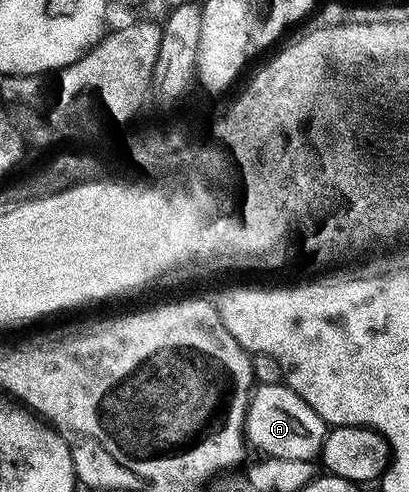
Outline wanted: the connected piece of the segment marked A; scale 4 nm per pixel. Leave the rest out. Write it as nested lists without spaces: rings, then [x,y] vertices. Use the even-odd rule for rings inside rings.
[[[283,383],[258,384],[250,398],[249,412],[246,415],[248,429],[246,442],[253,448],[257,447],[264,456],[289,460],[314,460],[321,452],[329,425],[325,422],[298,393]]]

